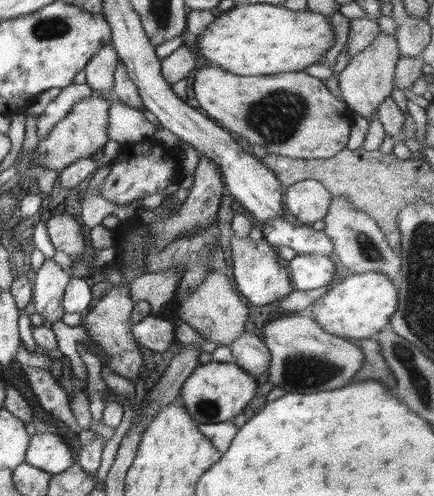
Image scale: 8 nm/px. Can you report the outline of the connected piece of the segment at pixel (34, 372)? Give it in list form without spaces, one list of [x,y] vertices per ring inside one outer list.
[[[23,366],[23,370],[40,406],[62,420],[72,431],[79,433],[81,428],[77,426],[69,401],[63,396],[61,386],[53,383],[50,372],[30,366]]]

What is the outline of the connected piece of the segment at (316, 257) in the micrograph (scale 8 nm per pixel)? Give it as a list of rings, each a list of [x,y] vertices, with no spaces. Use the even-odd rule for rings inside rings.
[[[297,254],[287,268],[293,282],[293,288],[303,291],[326,286],[340,275],[332,260],[319,254]]]

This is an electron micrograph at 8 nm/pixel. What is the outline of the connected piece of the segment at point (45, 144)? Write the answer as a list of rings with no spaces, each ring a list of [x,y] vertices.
[[[93,93],[84,100],[79,100],[67,117],[57,122],[50,133],[42,142],[37,144],[35,150],[35,162],[48,170],[62,172],[72,162],[81,158],[91,157],[97,150],[100,150],[108,142],[107,124],[109,121],[109,106],[111,102],[105,96]]]

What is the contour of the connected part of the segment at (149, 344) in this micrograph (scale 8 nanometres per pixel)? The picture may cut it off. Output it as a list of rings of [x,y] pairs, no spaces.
[[[151,314],[132,325],[135,342],[154,354],[164,353],[176,341],[174,325],[163,314]]]

